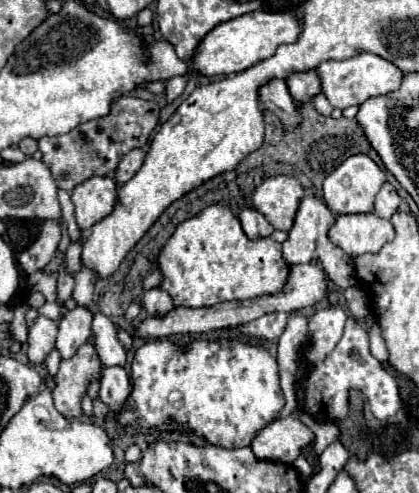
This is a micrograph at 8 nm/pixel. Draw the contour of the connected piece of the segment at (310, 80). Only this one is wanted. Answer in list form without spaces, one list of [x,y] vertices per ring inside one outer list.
[[[316,71],[292,73],[286,83],[288,83],[290,95],[298,103],[308,103],[312,97],[316,97],[320,93],[320,77],[316,75]]]

